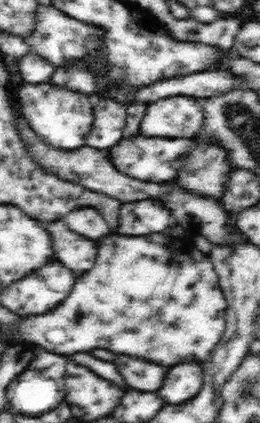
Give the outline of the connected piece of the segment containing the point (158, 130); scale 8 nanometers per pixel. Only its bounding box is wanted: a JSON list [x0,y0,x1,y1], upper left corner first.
[141,96,204,138]

